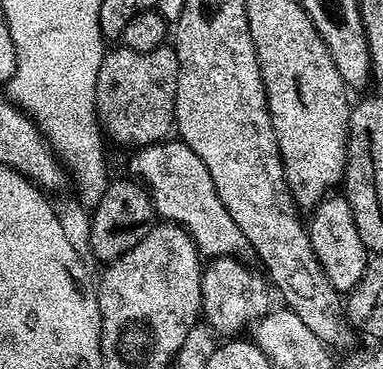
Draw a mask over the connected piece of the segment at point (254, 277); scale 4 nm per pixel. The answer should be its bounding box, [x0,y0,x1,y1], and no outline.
[201,255,273,337]

